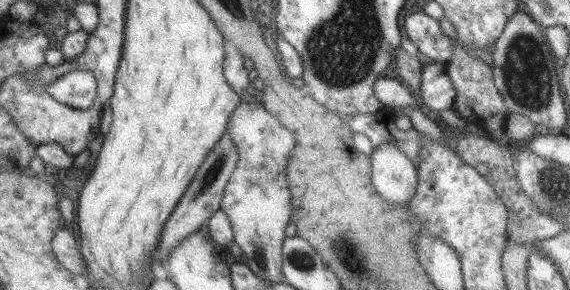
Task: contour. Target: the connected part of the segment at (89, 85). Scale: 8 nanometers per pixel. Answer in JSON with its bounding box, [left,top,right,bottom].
[45,71,98,109]

